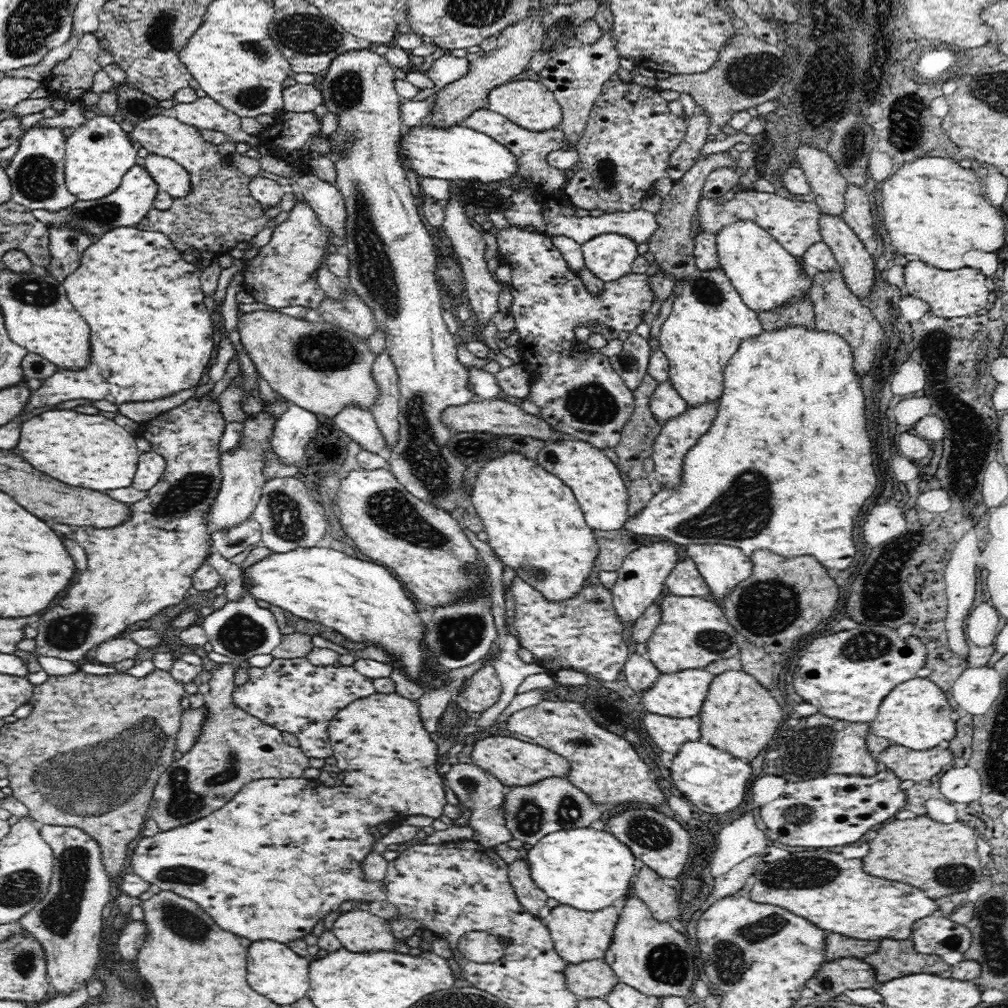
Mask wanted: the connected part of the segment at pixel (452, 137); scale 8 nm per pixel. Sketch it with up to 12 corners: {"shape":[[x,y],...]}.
{"shape":[[424,123],[397,142],[420,179],[505,181],[503,144],[463,124]]}

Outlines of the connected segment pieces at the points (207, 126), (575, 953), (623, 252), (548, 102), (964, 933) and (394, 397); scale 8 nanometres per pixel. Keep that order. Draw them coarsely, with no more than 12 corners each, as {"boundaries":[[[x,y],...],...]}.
{"boundaries":[[[208,95],[175,102],[171,113],[198,130],[218,130],[232,142],[258,148],[240,116]],[[568,904],[547,918],[567,963],[605,958],[618,910]],[[600,233],[581,245],[585,266],[602,281],[630,273],[636,241]],[[540,81],[488,93],[487,109],[522,128],[557,128],[562,107]],[[937,913],[912,926],[920,954],[966,952],[972,933]],[[389,351],[375,357],[380,396],[371,412],[389,450],[399,442],[397,370]]]}

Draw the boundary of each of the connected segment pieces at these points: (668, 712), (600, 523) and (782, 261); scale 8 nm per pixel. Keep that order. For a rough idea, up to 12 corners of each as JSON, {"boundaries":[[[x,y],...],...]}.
{"boundaries":[[[706,669],[660,673],[640,694],[662,716],[700,714],[713,675]],[[590,442],[534,459],[572,489],[592,530],[624,528],[628,489]],[[755,221],[715,234],[724,269],[759,313],[808,297],[812,276]]]}

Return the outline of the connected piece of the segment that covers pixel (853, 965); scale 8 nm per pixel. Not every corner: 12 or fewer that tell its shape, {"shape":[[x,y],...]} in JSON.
{"shape":[[858,958],[828,962],[806,984],[831,998],[874,989],[872,966]]}

